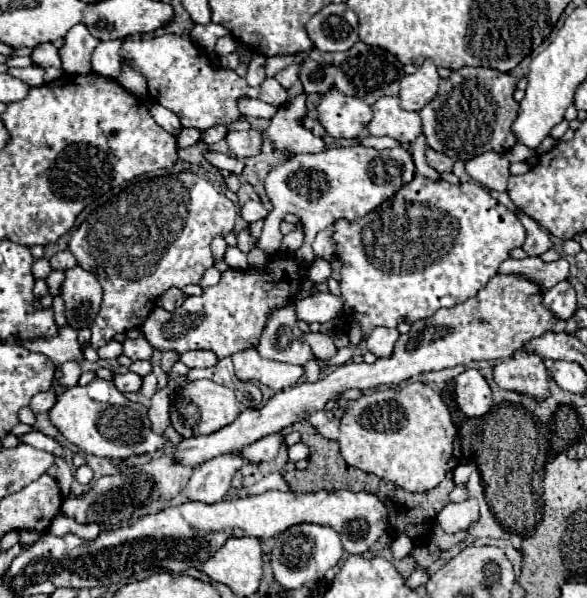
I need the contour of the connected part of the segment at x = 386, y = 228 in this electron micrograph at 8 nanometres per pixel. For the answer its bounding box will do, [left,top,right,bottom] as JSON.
[295,174,525,338]

